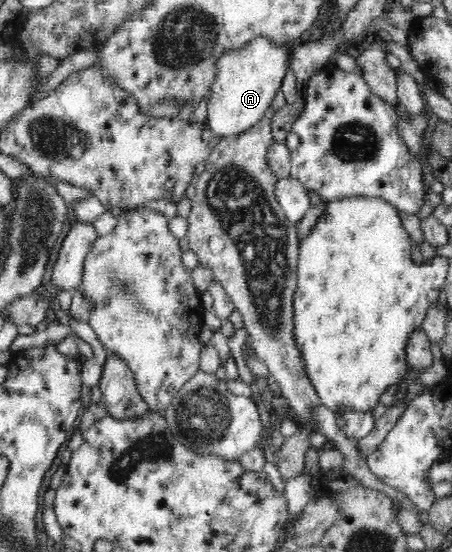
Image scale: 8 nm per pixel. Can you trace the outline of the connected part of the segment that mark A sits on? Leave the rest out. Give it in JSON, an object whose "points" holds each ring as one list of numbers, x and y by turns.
{"points":[[268,40,253,41,235,53,225,53,219,60,216,83,206,106,206,127,219,140,239,135,267,120,271,103,282,85,287,69,289,47,277,47]]}

